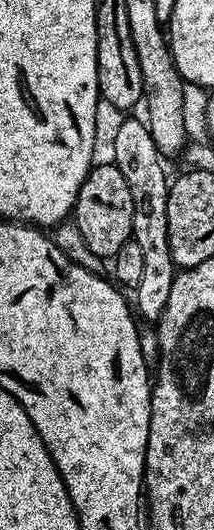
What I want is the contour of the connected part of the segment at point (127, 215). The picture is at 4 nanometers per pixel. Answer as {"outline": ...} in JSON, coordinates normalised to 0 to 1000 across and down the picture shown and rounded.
{"outline":[[[523,308],[495,311],[444,309],[421,326],[393,338],[393,345],[364,362],[364,374],[346,385],[336,415],[355,428],[374,432],[393,447],[393,458],[411,462],[411,472],[439,475],[449,483],[481,489],[528,489],[542,474],[579,466],[589,455],[617,447],[617,360],[598,360],[598,343],[579,340],[579,330]]]}

